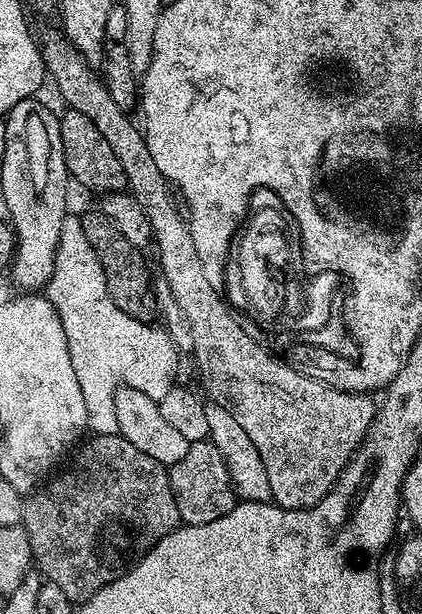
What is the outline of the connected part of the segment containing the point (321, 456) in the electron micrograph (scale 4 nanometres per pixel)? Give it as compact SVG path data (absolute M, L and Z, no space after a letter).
M54 28L40 38L40 49L49 81L54 81L59 96L67 102L65 105L76 112L84 112L84 116L88 116L88 120L92 120L92 124L96 124L97 130L104 135L104 140L108 140L112 152L116 152L116 157L124 168L128 192L140 203L140 208L144 208L144 216L148 216L152 246L153 249L158 249L158 266L162 269L160 278L168 284L170 295L176 300L180 312L186 318L186 327L190 329L189 345L194 346L194 362L202 373L202 382L206 385L207 392L214 397L211 399L225 406L238 421L240 428L248 432L248 440L256 444L256 452L264 464L264 472L268 472L270 498L274 505L289 510L303 510L320 504L320 500L328 496L343 468L354 457L374 423L376 402L370 399L373 397L366 392L338 390L332 384L300 373L295 366L283 362L277 353L269 354L237 322L239 319L235 311L204 277L204 267L200 264L196 244L192 241L190 223L181 219L174 209L170 195L171 183L167 182L160 168L156 168L156 160L152 160L152 152L148 152L145 133L139 127L137 130L127 111L112 101L108 88L102 82L101 73L90 66L80 52L76 52L76 48L66 39L61 29Z

